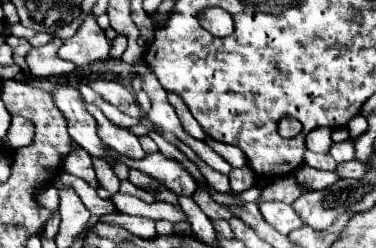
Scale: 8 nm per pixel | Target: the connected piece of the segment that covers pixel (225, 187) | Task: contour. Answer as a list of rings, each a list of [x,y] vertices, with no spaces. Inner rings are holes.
[[[179,143],[177,145],[185,155],[187,155],[187,159],[191,159],[199,169],[201,169],[201,175],[203,175],[203,179],[207,181],[207,185],[211,185],[215,191],[219,191],[219,193],[229,193],[231,191],[231,187],[229,187],[229,177],[227,175],[223,175],[223,173],[217,173],[215,169],[211,169],[205,161],[201,161],[187,145],[183,145],[183,143]]]

